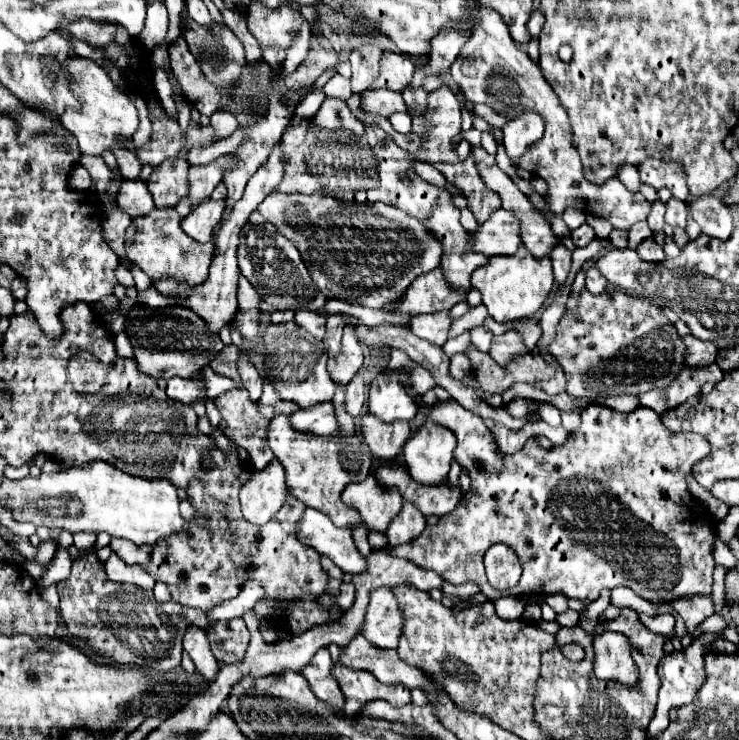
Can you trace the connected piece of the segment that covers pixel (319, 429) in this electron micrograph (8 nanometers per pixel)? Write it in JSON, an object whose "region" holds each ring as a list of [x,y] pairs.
{"region":[[[332,401],[316,405],[314,409],[298,409],[296,413],[292,413],[292,417],[294,417],[294,425],[298,425],[298,429],[306,429],[308,433],[314,433],[314,435],[340,433],[340,425],[338,425]]]}

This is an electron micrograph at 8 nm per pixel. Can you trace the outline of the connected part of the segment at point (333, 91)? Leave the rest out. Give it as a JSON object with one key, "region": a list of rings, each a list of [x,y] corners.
{"region":[[[336,73],[323,87],[323,92],[327,97],[334,97],[346,101],[353,92],[350,80]]]}

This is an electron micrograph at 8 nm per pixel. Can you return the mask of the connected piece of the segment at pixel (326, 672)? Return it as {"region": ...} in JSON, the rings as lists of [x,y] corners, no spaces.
{"region":[[[322,647],[312,657],[312,663],[308,663],[300,673],[304,675],[304,679],[308,681],[310,689],[314,691],[314,695],[318,699],[322,699],[324,703],[328,703],[336,709],[342,709],[344,697],[342,697],[338,683],[330,675],[330,665],[334,665],[332,659],[330,659],[330,653],[328,653],[326,647]]]}

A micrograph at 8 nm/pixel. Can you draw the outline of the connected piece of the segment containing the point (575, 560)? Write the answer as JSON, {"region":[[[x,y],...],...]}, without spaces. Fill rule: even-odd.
{"region":[[[400,369],[398,379],[404,389],[416,397],[418,407],[426,409],[426,421],[446,425],[456,435],[458,445],[454,449],[454,459],[468,473],[472,483],[470,491],[466,493],[464,505],[458,503],[452,513],[440,517],[436,525],[426,527],[424,533],[416,539],[400,547],[388,547],[392,555],[410,559],[424,569],[434,569],[454,585],[476,583],[490,601],[508,595],[522,597],[536,593],[564,593],[566,597],[586,599],[586,603],[590,603],[598,599],[602,589],[614,589],[620,585],[630,587],[636,595],[652,603],[672,601],[682,595],[710,595],[716,517],[710,515],[710,511],[706,511],[704,505],[690,493],[686,481],[686,477],[692,473],[692,467],[700,459],[710,455],[710,443],[702,435],[666,433],[666,429],[662,429],[658,413],[646,407],[638,407],[630,413],[618,413],[600,403],[588,403],[582,411],[580,429],[570,433],[564,445],[546,451],[538,445],[536,439],[528,439],[518,453],[502,457],[500,453],[496,453],[493,434],[478,415],[466,411],[456,401],[426,407],[422,403],[422,397],[416,395],[406,369]],[[494,543],[510,545],[520,557],[522,577],[518,581],[518,587],[498,591],[488,583],[482,559],[488,547]]]}

